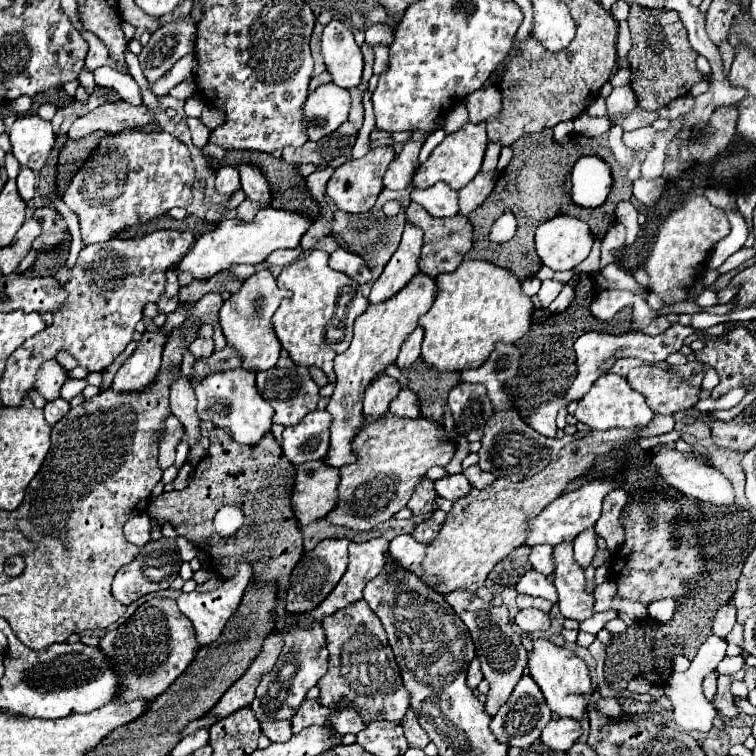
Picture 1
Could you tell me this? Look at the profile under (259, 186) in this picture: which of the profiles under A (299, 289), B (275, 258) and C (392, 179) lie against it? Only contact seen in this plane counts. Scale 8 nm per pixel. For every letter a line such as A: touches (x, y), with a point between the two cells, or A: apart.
A: apart
B: apart
C: apart

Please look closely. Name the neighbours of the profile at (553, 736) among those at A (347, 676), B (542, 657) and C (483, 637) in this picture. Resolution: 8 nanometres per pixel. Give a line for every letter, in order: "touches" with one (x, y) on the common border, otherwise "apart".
A: apart
B: touches (569, 718)
C: apart

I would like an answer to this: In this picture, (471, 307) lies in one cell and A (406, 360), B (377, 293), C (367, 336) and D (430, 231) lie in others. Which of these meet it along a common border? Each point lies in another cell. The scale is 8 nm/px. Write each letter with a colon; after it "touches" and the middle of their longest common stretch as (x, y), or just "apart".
A: touches (422, 340)
B: apart
C: touches (431, 304)
D: touches (448, 272)

